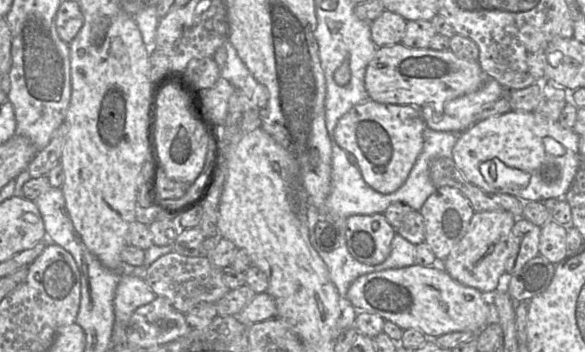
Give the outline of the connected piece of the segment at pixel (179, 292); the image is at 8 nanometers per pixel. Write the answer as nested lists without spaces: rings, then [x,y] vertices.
[[[175,251],[154,261],[144,273],[144,280],[156,296],[165,297],[183,314],[200,303],[216,303],[230,290],[223,281],[221,268],[213,265],[207,257],[188,257]]]

